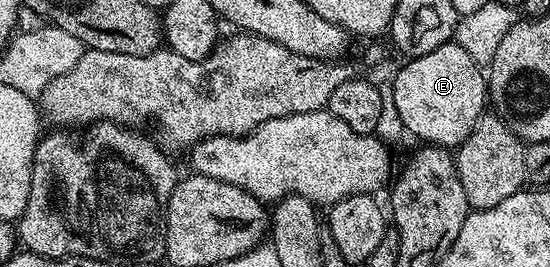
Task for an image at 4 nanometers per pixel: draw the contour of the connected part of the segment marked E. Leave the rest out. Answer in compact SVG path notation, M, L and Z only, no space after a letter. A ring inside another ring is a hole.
M449 42L430 50L430 54L411 57L390 80L394 90L394 110L402 118L402 126L409 137L417 136L420 142L428 146L455 149L471 132L478 118L485 115L488 100L488 86L485 73L474 58L458 43Z

